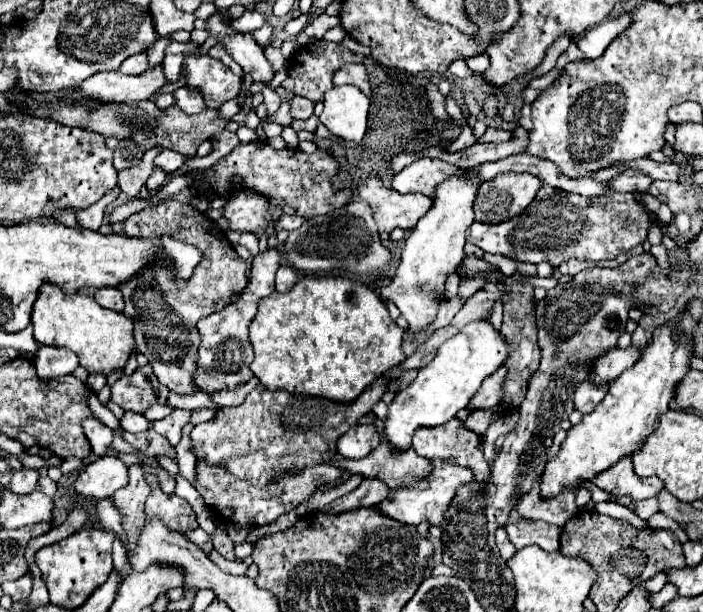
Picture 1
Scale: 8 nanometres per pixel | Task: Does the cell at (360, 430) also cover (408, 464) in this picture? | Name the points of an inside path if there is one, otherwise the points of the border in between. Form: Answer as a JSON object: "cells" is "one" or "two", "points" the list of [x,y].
{"cells":"two","points":[[337,452],[347,459],[363,459],[382,441]]}

